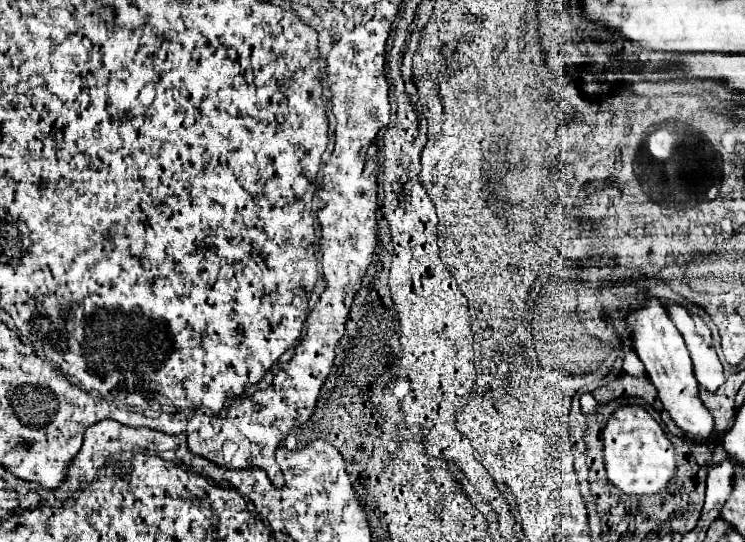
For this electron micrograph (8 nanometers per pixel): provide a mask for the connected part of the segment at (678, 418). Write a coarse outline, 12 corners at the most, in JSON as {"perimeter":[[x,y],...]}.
{"perimeter":[[658,299],[628,315],[636,353],[704,469],[722,455],[684,337]]}

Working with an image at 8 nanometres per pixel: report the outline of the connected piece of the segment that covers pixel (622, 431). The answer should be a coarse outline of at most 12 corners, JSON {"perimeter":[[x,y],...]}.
{"perimeter":[[640,405],[604,429],[610,483],[660,493],[676,471],[672,443]]}

